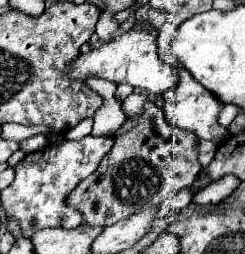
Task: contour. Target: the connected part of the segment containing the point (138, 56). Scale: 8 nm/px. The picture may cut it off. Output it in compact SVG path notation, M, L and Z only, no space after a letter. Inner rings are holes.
M127 31L121 37L111 39L109 43L103 43L97 49L91 49L87 55L79 55L71 67L69 67L69 75L71 79L79 79L83 81L85 77L101 77L113 83L129 83L133 87L139 87L147 93L163 93L169 91L175 83L177 83L177 75L175 69L167 63L163 63L157 55L157 41L155 41L155 33L147 33L147 31Z

